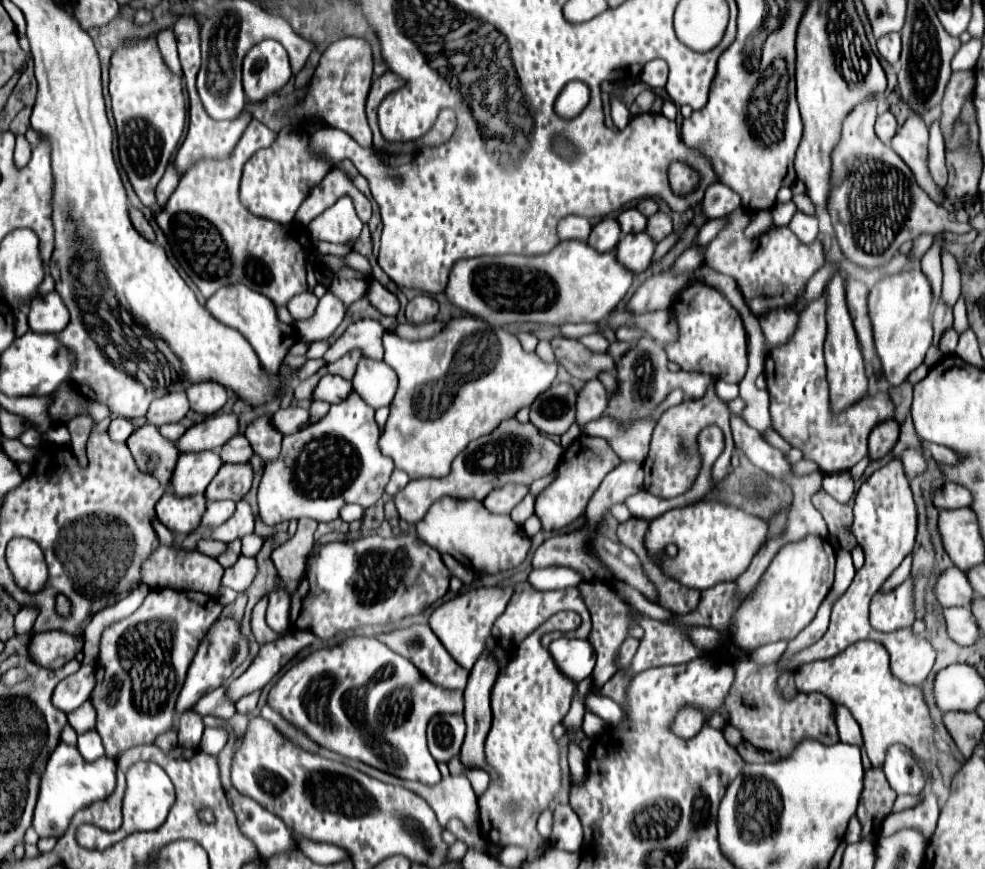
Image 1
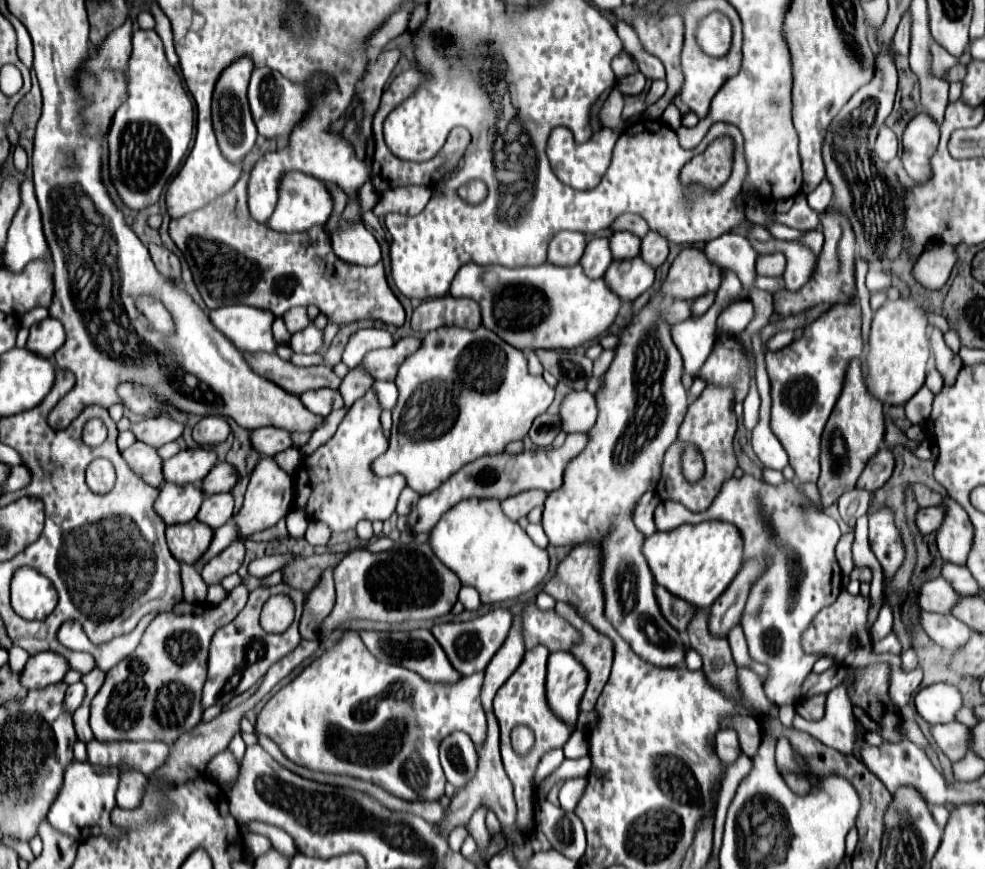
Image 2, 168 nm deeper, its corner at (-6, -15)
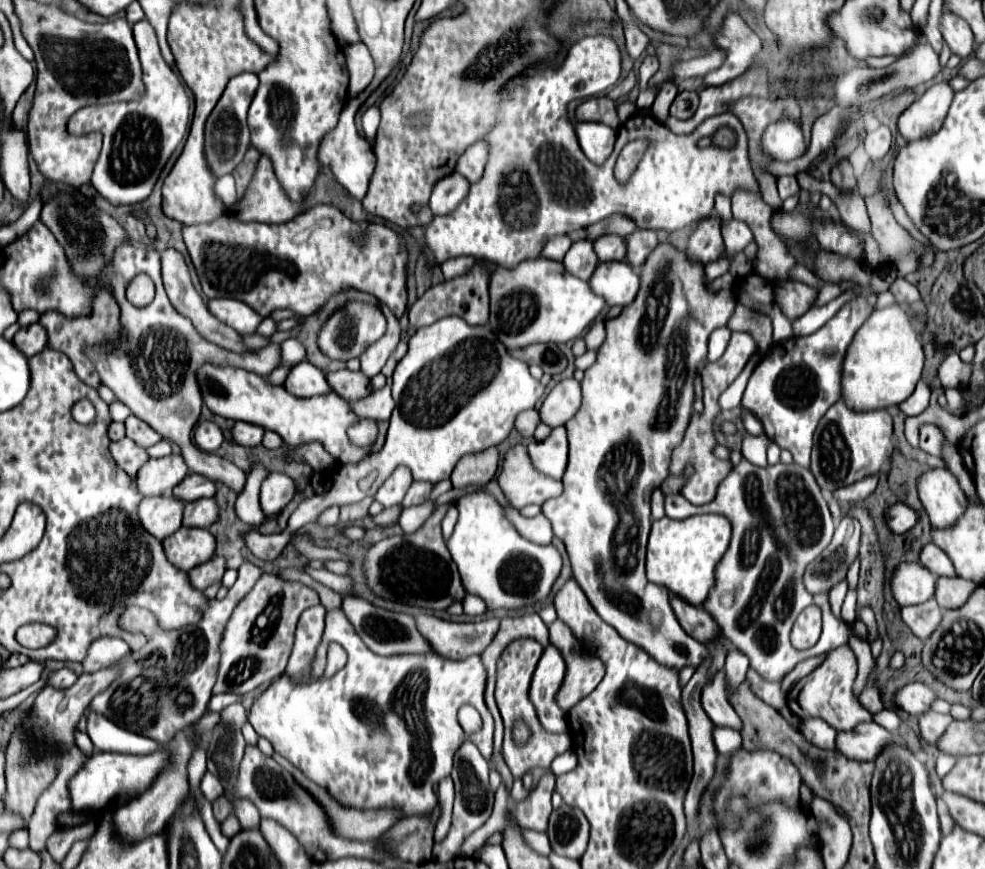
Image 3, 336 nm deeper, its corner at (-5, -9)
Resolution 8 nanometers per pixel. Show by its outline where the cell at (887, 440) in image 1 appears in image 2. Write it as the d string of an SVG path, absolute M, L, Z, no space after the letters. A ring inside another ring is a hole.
M880 449L866 465L866 469L862 471L856 487L866 489L870 493L874 493L876 489L880 489L892 475L894 471L894 455L888 449Z

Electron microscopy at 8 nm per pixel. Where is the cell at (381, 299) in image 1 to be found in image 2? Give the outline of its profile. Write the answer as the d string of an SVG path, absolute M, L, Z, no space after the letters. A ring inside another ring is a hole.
M244 173L232 191L212 201L210 207L170 221L170 237L184 253L208 309L242 303L272 309L274 317L282 317L296 305L316 305L328 323L352 323L366 317L396 327L404 323L404 307L388 287L382 261L372 267L342 261L334 255L326 225L304 233L278 233L256 223L248 213L246 183Z

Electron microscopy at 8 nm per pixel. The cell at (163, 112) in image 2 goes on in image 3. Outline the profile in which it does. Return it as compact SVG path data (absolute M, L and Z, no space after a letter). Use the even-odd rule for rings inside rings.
M143 19L133 25L133 35L143 67L145 93L141 99L89 105L69 119L69 131L75 135L89 131L103 133L103 149L93 169L91 183L99 195L113 205L143 203L151 195L161 169L185 137L190 124L191 101L177 73L161 57L155 29Z

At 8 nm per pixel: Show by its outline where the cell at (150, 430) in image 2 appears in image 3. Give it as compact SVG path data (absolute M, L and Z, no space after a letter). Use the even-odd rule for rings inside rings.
M129 415L127 417L125 427L127 427L127 437L133 439L137 445L145 447L145 449L151 447L151 445L155 445L155 443L159 443L163 439L155 429L151 429L145 421L141 421L135 415Z

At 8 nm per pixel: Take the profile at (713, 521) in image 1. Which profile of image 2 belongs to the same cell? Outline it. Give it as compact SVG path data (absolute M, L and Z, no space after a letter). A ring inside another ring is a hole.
M704 521L698 525L680 525L670 531L656 531L644 543L644 557L656 585L662 585L698 609L708 609L726 591L744 563L740 531L726 521Z

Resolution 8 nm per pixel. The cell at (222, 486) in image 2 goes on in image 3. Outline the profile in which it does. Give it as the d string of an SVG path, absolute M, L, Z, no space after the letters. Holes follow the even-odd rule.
M197 473L187 475L185 481L173 489L173 495L183 501L197 501L201 497L213 497L215 493L217 493L215 481L211 481L209 477L197 475Z

